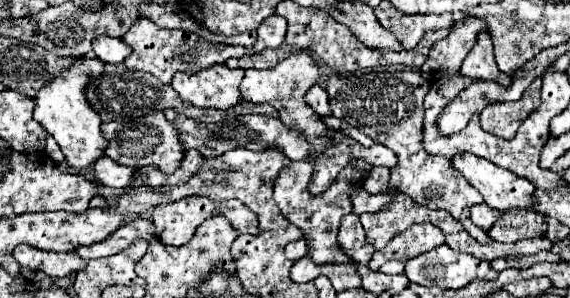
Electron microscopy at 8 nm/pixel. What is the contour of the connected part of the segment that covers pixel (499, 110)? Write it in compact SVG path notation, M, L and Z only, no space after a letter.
M537 77L519 101L491 103L481 111L481 127L497 137L513 139L519 125L541 105L541 77Z

